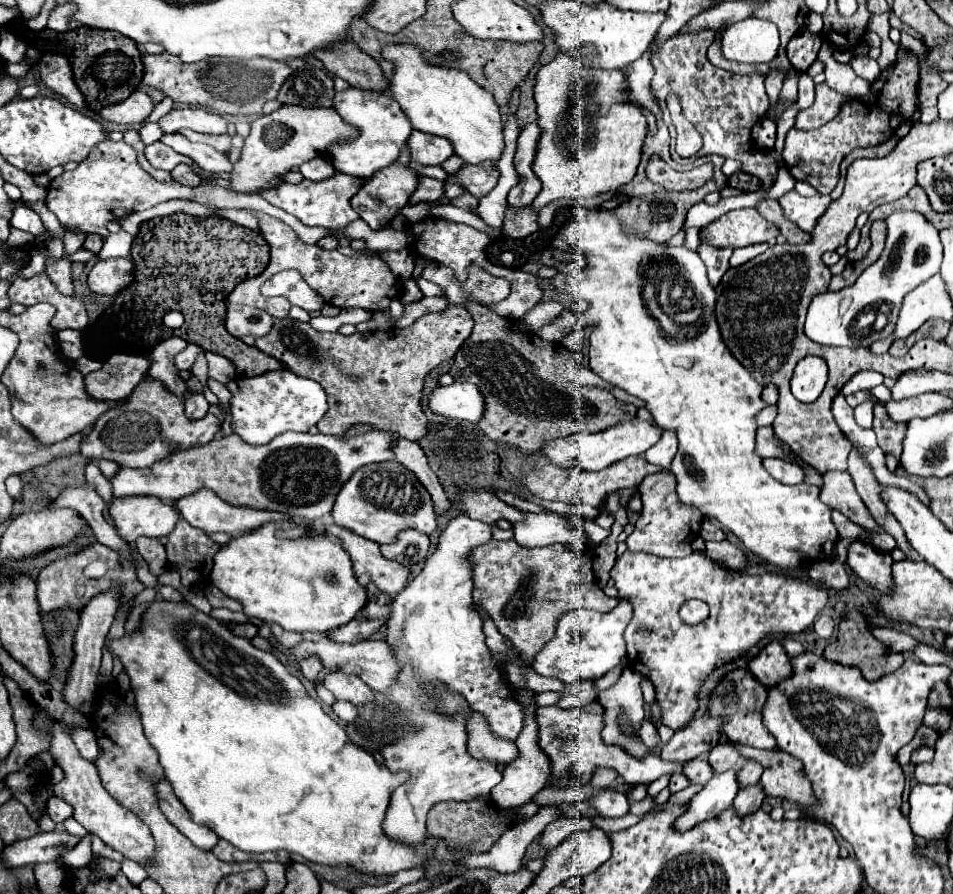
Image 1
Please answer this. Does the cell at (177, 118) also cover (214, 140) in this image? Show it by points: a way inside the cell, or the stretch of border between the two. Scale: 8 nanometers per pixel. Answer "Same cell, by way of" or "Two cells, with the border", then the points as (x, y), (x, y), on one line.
Two cells, with the border (187, 132), (189, 130), (192, 130), (201, 134), (208, 135), (226, 134)

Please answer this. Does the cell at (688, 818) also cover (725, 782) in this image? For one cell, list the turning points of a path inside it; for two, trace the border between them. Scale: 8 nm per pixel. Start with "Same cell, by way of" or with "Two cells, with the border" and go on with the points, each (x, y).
Same cell, by way of (707, 801)

